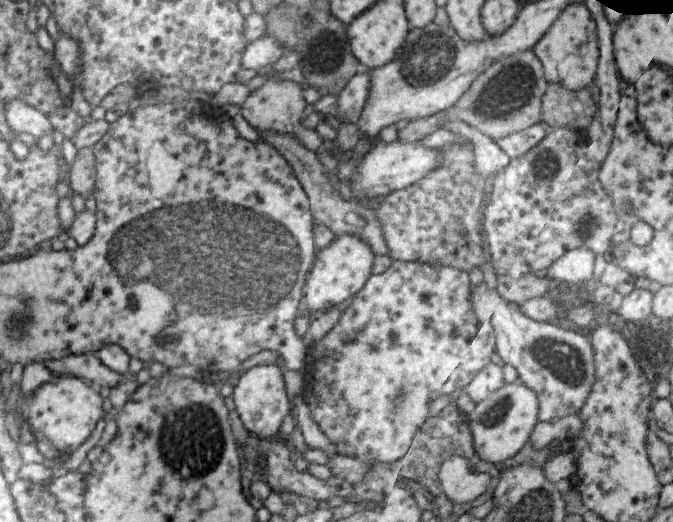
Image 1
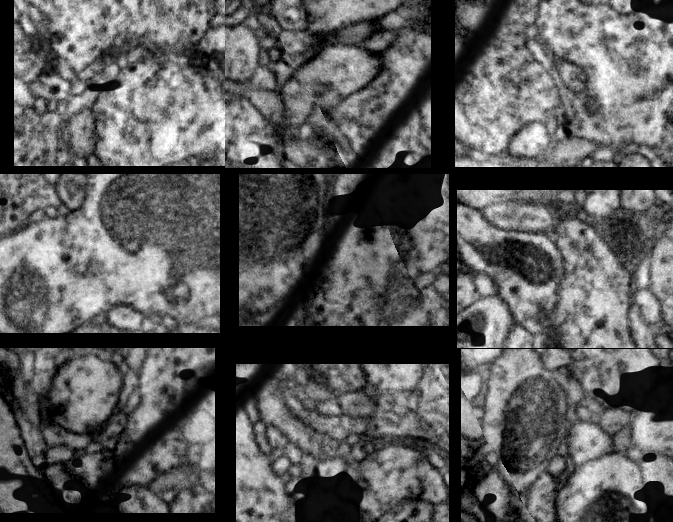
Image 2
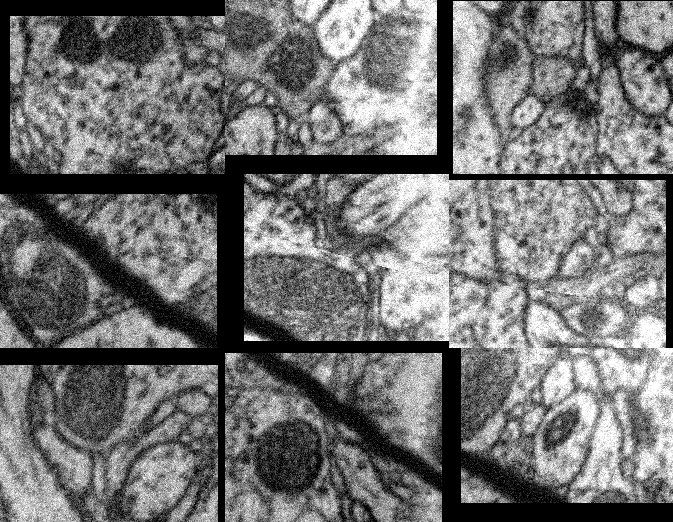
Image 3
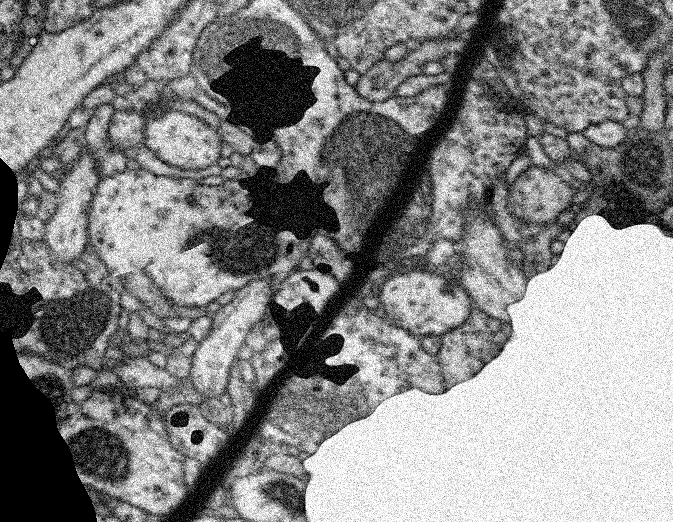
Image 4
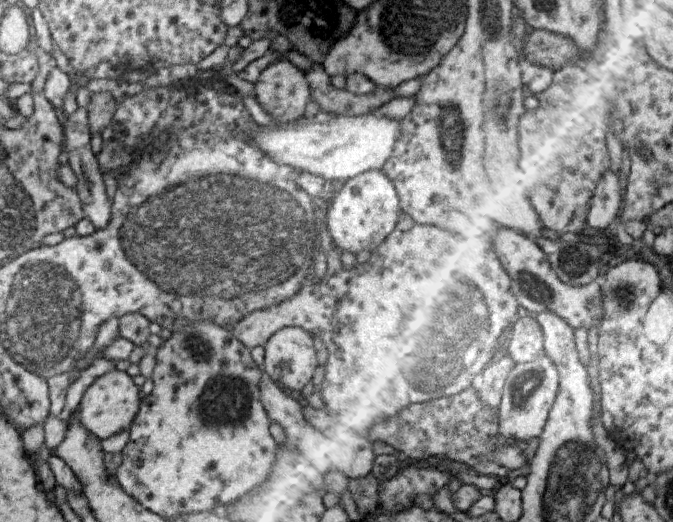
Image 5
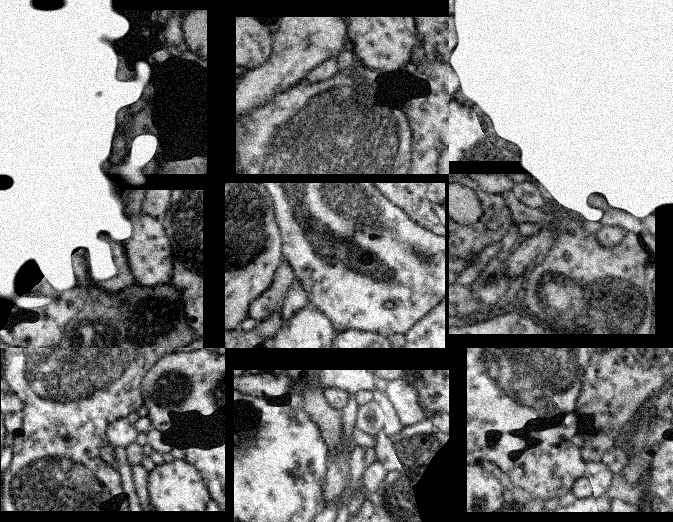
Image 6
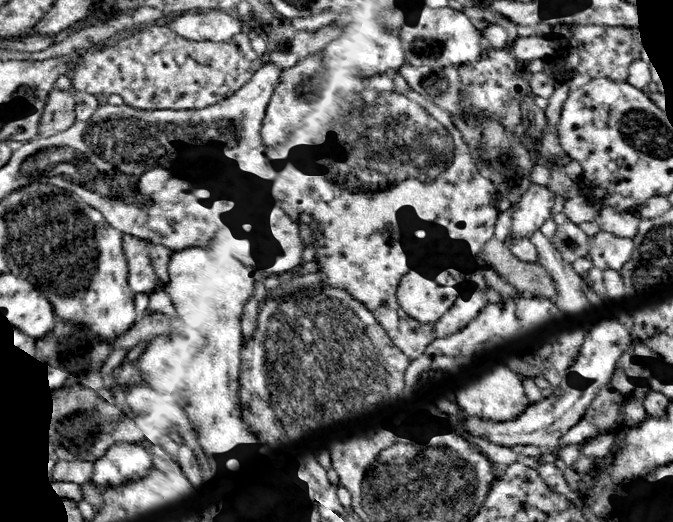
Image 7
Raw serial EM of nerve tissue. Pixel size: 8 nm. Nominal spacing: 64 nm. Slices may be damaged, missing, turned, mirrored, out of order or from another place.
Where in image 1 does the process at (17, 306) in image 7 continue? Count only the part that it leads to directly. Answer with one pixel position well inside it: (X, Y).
(375, 37)

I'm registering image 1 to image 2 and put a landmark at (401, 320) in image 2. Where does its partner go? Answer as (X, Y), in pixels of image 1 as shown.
(392, 432)

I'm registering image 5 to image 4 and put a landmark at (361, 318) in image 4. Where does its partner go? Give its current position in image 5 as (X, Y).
(360, 280)

